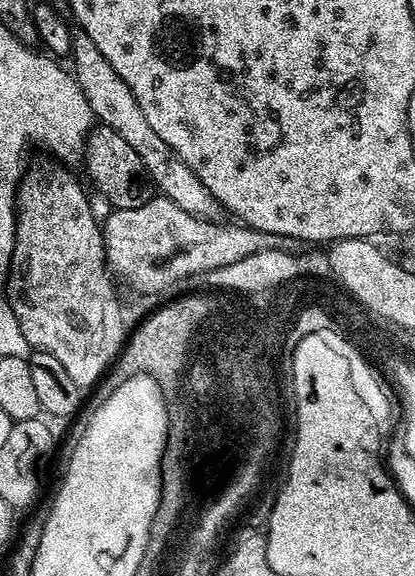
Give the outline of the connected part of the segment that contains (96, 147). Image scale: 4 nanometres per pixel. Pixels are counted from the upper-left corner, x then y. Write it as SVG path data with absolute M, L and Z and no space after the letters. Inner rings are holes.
M101 125L95 126L86 138L84 164L86 175L94 182L97 194L105 199L111 208L123 211L124 209L140 209L140 205L148 205L148 201L155 198L156 188L150 182L150 174L140 161L136 149L116 133L116 129L108 129Z

